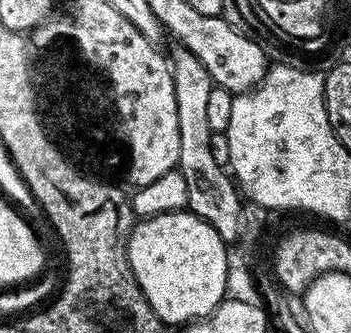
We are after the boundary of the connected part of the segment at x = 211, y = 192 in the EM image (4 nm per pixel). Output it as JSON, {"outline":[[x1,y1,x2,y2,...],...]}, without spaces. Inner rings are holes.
{"outline":[[176,47,170,53,172,78,174,79,174,99,178,99,178,140,182,148,178,151,178,168,186,179,186,191,190,195,188,209,200,217,225,243,239,238,242,233,242,193,229,170,220,165,210,152,210,139,213,132,206,116,208,96,214,88,206,67,189,49]]}

